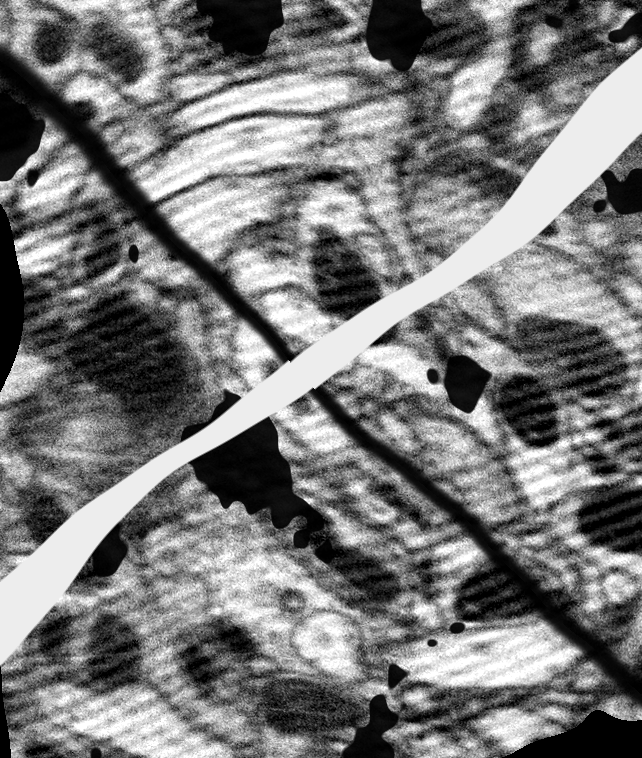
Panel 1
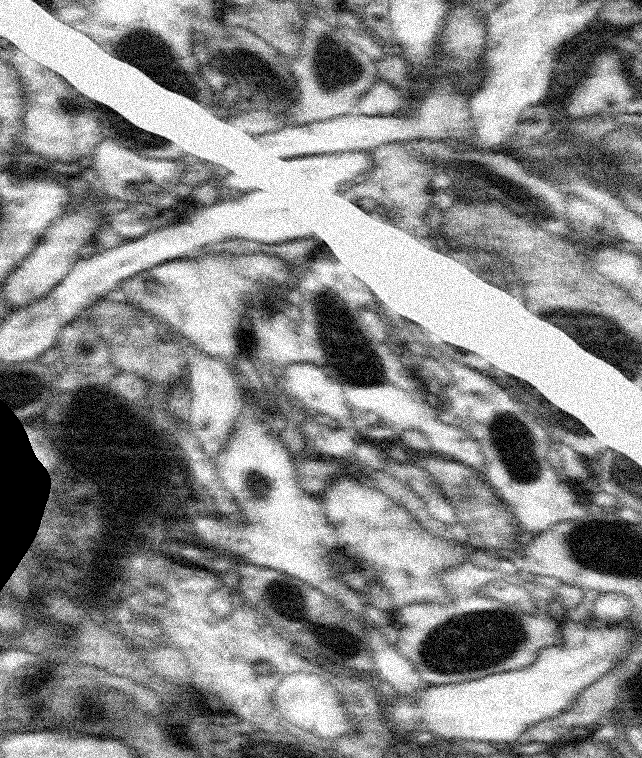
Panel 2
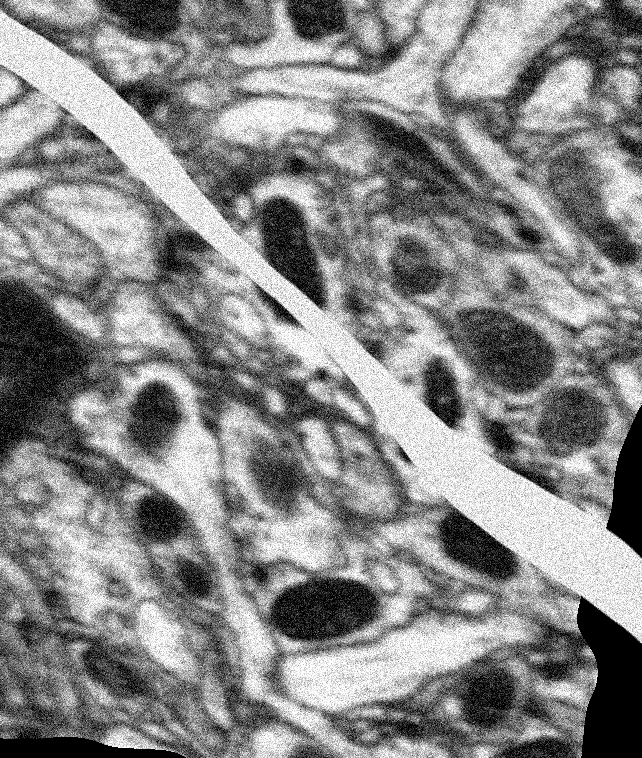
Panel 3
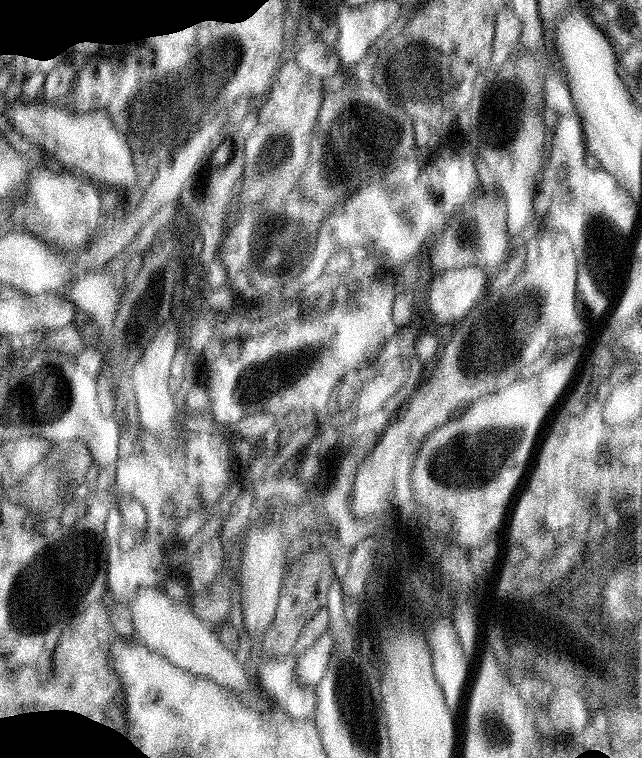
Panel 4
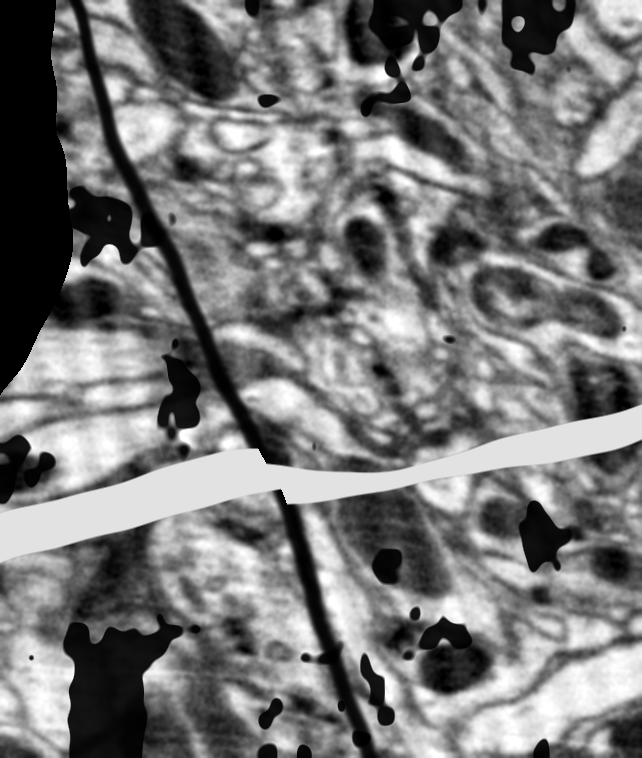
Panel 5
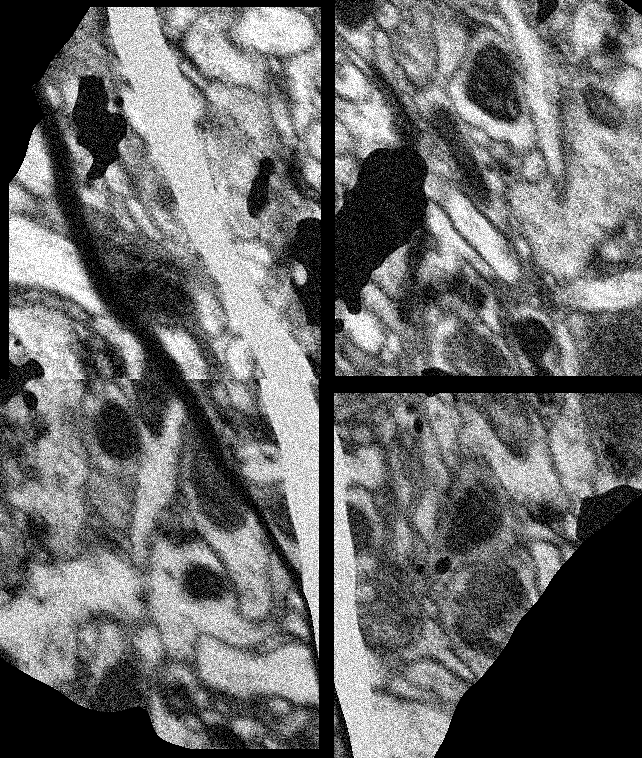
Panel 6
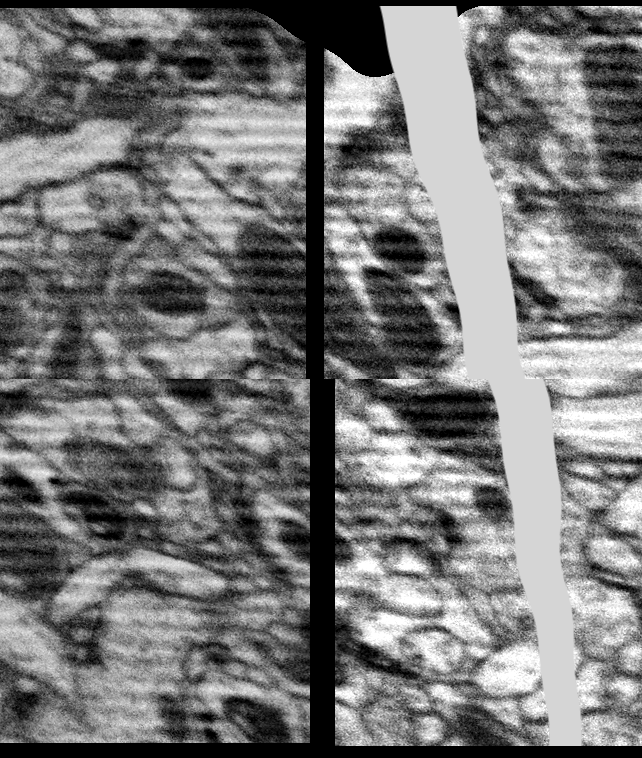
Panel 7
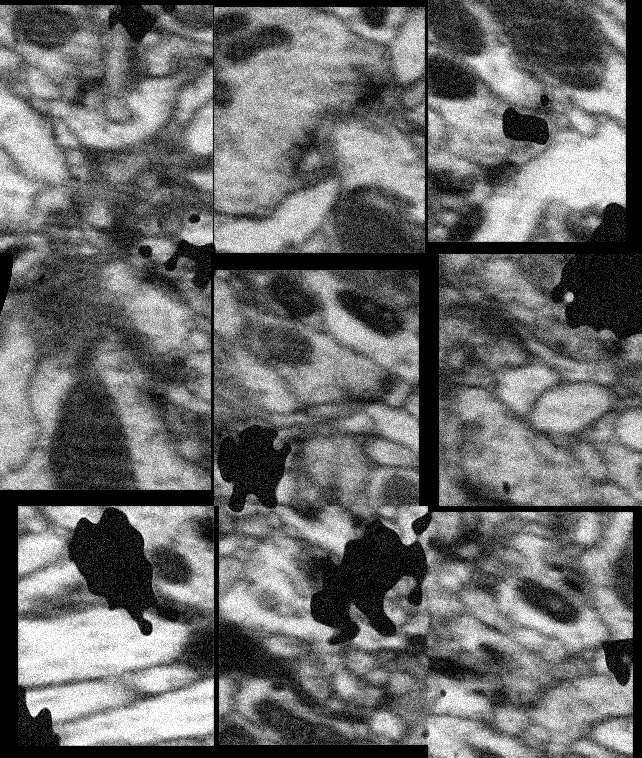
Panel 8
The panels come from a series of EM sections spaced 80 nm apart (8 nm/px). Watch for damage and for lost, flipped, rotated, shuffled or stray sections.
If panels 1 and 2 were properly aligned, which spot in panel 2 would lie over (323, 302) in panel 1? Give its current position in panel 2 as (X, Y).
(332, 373)

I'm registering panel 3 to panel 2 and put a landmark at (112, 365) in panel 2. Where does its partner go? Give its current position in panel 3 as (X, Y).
(31, 266)

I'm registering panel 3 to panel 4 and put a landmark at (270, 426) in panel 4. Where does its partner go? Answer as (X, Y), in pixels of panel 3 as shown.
(240, 223)

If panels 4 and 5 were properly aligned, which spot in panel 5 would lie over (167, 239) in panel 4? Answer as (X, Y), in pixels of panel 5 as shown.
(524, 192)

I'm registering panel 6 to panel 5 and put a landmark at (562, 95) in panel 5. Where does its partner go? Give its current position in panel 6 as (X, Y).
(613, 232)

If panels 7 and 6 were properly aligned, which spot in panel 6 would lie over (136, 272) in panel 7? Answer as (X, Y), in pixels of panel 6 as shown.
(365, 571)

